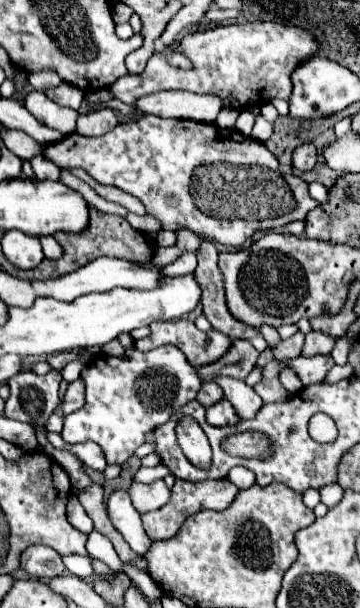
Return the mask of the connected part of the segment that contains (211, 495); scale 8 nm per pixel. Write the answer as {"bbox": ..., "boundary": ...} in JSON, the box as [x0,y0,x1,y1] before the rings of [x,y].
{"bbox":[141,478,239,542],"boundary":[[[221,478],[221,480],[203,480],[203,482],[187,482],[187,480],[175,480],[175,486],[171,490],[171,498],[165,506],[161,506],[159,510],[155,512],[147,512],[147,514],[141,514],[143,518],[143,526],[145,526],[145,532],[147,536],[157,542],[157,540],[169,540],[173,538],[179,528],[183,526],[183,522],[195,514],[195,512],[201,512],[201,510],[225,510],[227,506],[231,506],[231,502],[235,500],[239,488],[235,484],[231,484],[227,478]]]}

